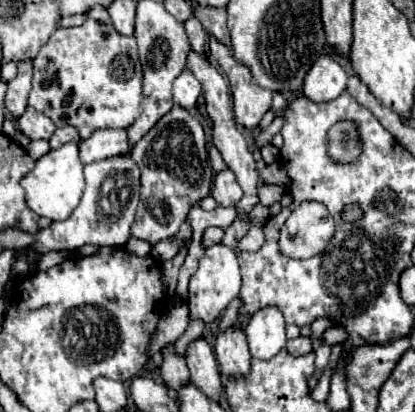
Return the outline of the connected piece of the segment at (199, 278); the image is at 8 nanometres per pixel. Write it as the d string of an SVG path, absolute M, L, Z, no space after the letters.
M223 243L205 249L205 255L199 261L199 269L189 281L189 319L211 323L223 313L223 309L231 303L231 299L239 295L239 289L241 289L241 273L235 251L225 247Z

